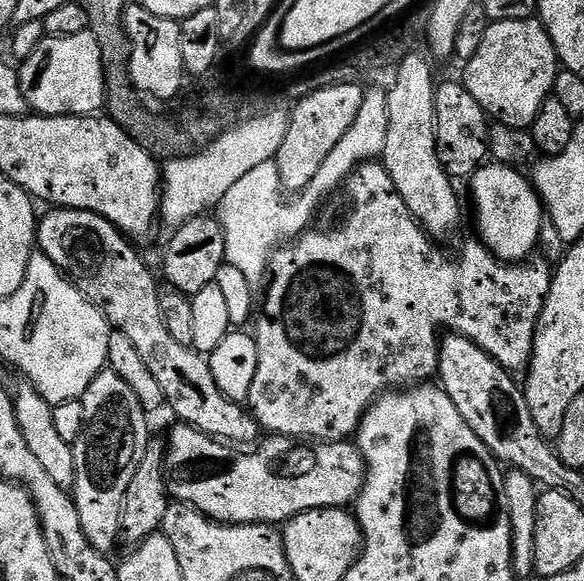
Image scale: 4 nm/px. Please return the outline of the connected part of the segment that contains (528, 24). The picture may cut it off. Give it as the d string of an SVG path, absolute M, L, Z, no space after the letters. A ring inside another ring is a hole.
M540 20L494 21L487 27L475 59L464 62L463 69L463 84L485 114L496 124L529 129L535 115L539 115L539 107L553 92L559 62L553 41Z

